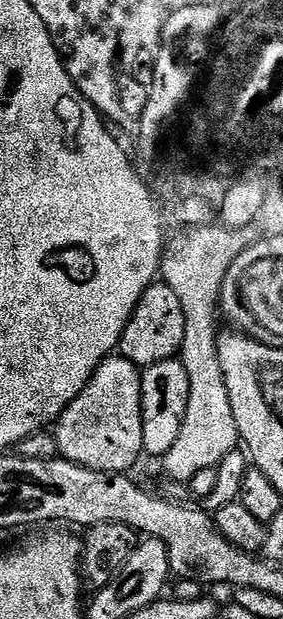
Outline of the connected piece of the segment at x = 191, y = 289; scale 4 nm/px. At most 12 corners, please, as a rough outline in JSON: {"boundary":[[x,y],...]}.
{"boundary":[[255,225],[184,228],[160,278],[176,292],[190,389],[161,459],[189,483],[240,442],[217,319]]}

